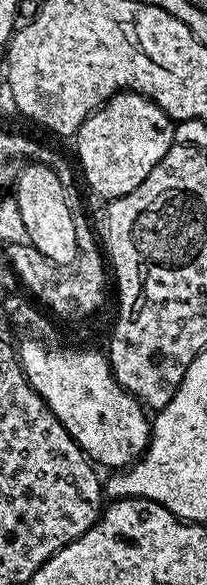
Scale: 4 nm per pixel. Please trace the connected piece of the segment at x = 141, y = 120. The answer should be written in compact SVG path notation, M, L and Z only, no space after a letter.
M133 92L113 94L78 129L78 162L86 182L105 200L132 192L160 164L172 144L175 123L150 98Z

